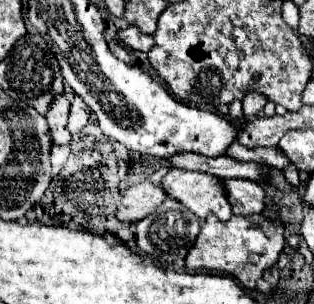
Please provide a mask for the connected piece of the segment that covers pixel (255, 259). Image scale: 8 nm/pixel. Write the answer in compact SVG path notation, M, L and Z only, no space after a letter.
M208 214L202 222L202 230L186 256L188 270L220 270L238 278L246 288L256 288L264 270L274 266L280 252L286 246L284 222L278 216L232 216L228 222L218 220L214 214Z

